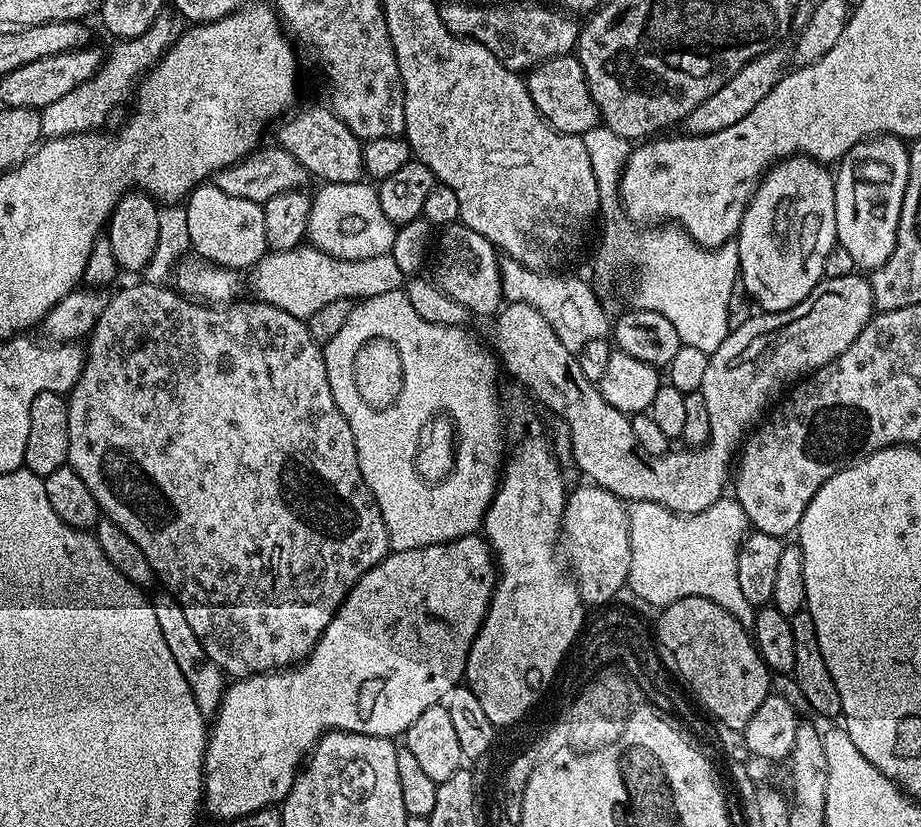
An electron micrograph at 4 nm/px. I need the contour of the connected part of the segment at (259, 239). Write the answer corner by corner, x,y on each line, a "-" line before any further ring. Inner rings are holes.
205,182
186,197
186,222
190,229
191,251
199,259
206,260
209,264
217,264
220,268
251,270
269,251
263,207
250,202
247,198
230,198
230,194
222,194
222,190
218,190
215,183

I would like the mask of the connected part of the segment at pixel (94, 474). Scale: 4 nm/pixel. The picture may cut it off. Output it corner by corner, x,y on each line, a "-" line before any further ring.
137,282
129,288
124,288
116,297
109,299
104,305
102,314
98,322
92,327
92,335
86,340
86,355
84,357
84,369
78,378
78,382
72,388
67,397
68,402
68,463
67,467
73,468
86,482
86,490
94,494
98,502
101,513
107,519
114,522
146,554
146,562
150,562
153,573
158,577
165,589
175,596
177,602
182,606
186,614
186,622
190,622
190,627
194,629
194,634
202,642
206,654
220,669
232,678
243,678
245,676
261,676
263,672
278,672
290,669
308,659
312,648
320,641
326,626
334,618
334,614
339,610
344,599
348,596
357,582
365,576
378,562
382,562
388,555
388,531
386,522
382,522
382,514
378,510
378,502
375,501
371,490
367,488
363,480
362,472
358,464
358,452
355,449
353,431
346,418
343,417
342,410
338,408
338,403
334,400
334,394
331,393
330,380
327,378
326,362
324,361
324,349
317,344
316,339
310,334
305,321
294,318
294,314
286,314
286,310
278,310
278,306
251,302
252,304
240,304
233,302
227,306
213,306
203,302
197,302
187,296
181,296
175,287
162,284
146,284

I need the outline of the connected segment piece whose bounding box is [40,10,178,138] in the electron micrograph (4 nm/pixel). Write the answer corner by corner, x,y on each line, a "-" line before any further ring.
165,10
143,34
138,38
120,40
112,48
112,53
103,57
100,69
89,80
82,82
82,86
74,86
70,94
58,98
58,102
50,102
40,112
42,122
41,137
69,136
75,132
91,132
105,127
108,115
123,102
127,96
133,95
138,81
147,73
148,69
164,55
165,49
172,44
177,35
178,27
172,21
173,13

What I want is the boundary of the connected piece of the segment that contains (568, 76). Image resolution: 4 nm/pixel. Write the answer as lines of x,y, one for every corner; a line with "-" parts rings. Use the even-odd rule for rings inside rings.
575,55
555,56
545,64
538,65
527,73
526,83
534,106
551,128
571,136
583,137
585,132
601,123
600,111
590,94
586,74

